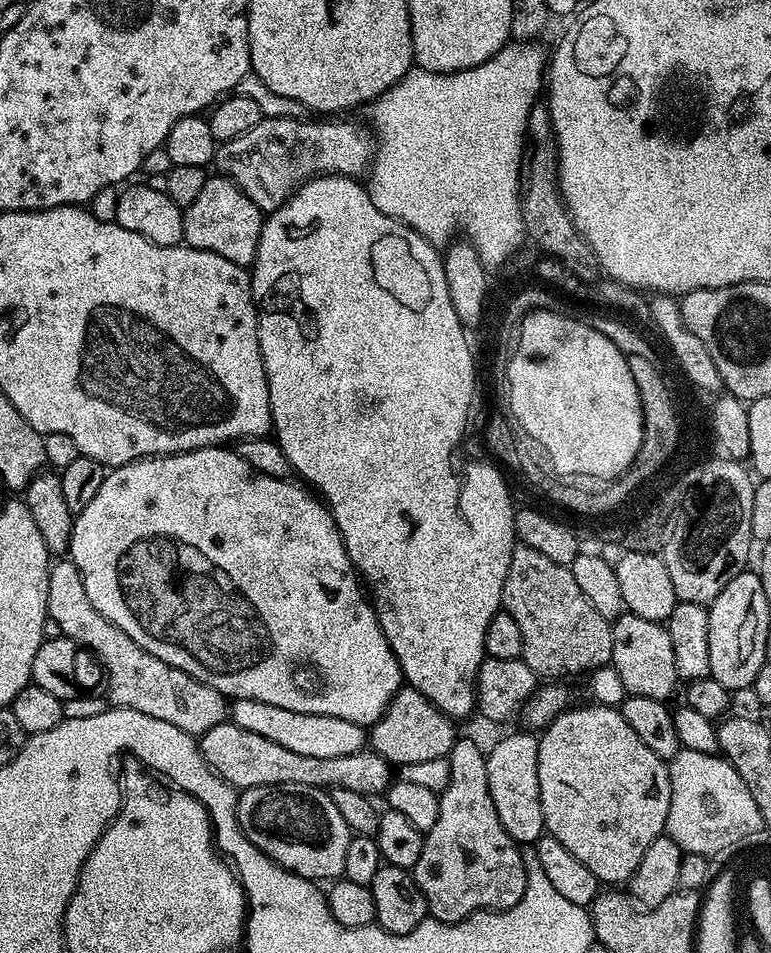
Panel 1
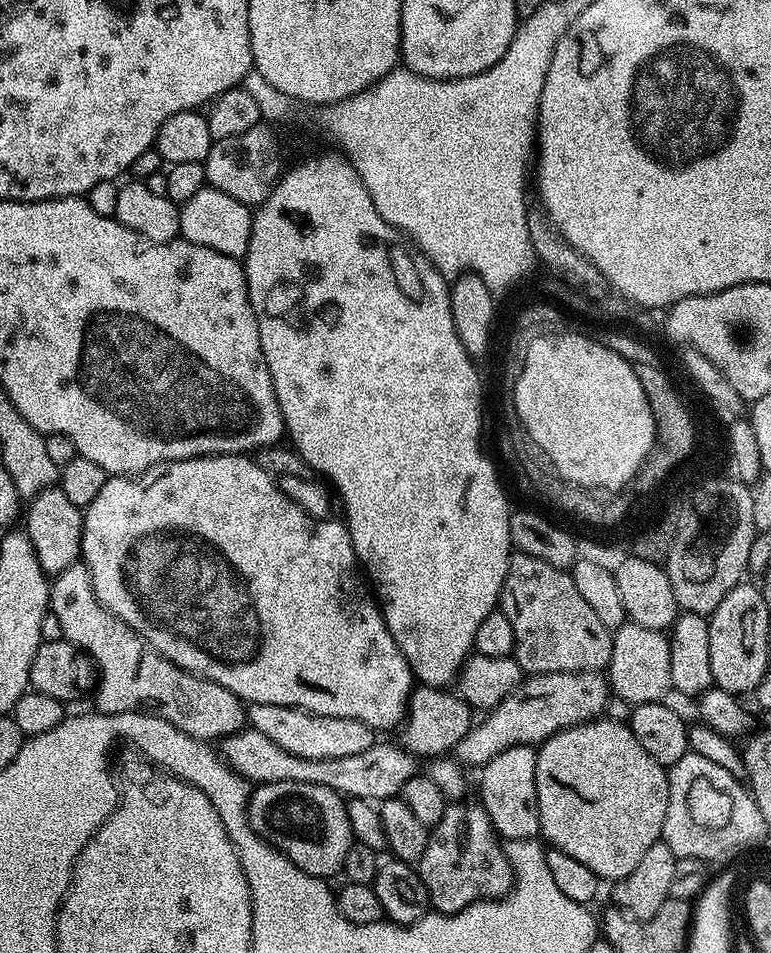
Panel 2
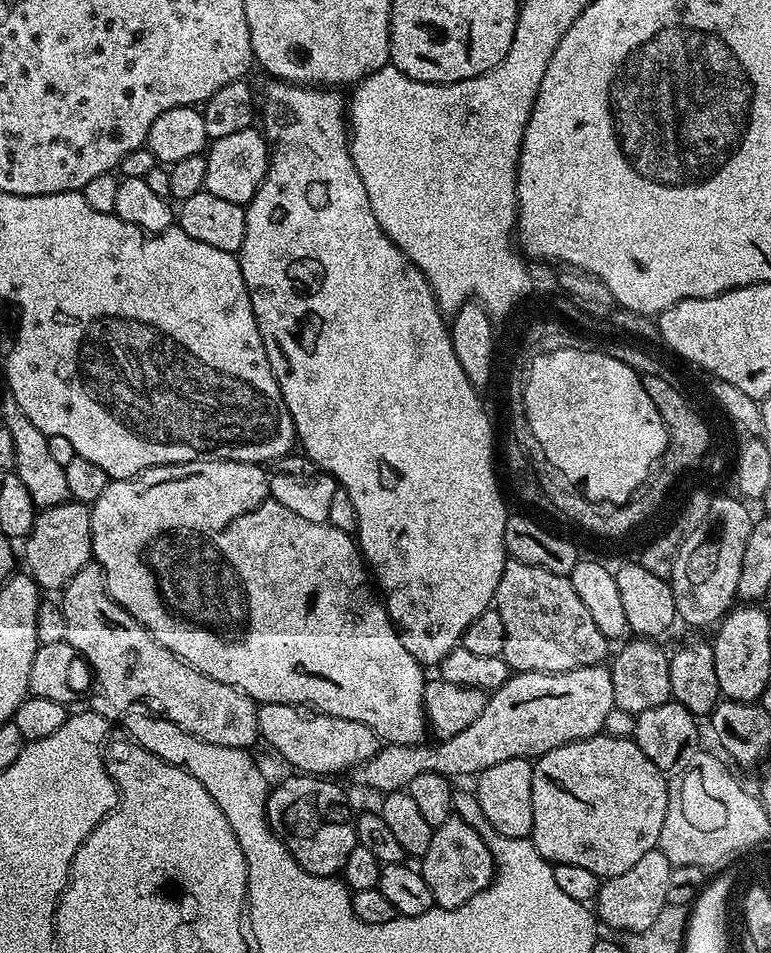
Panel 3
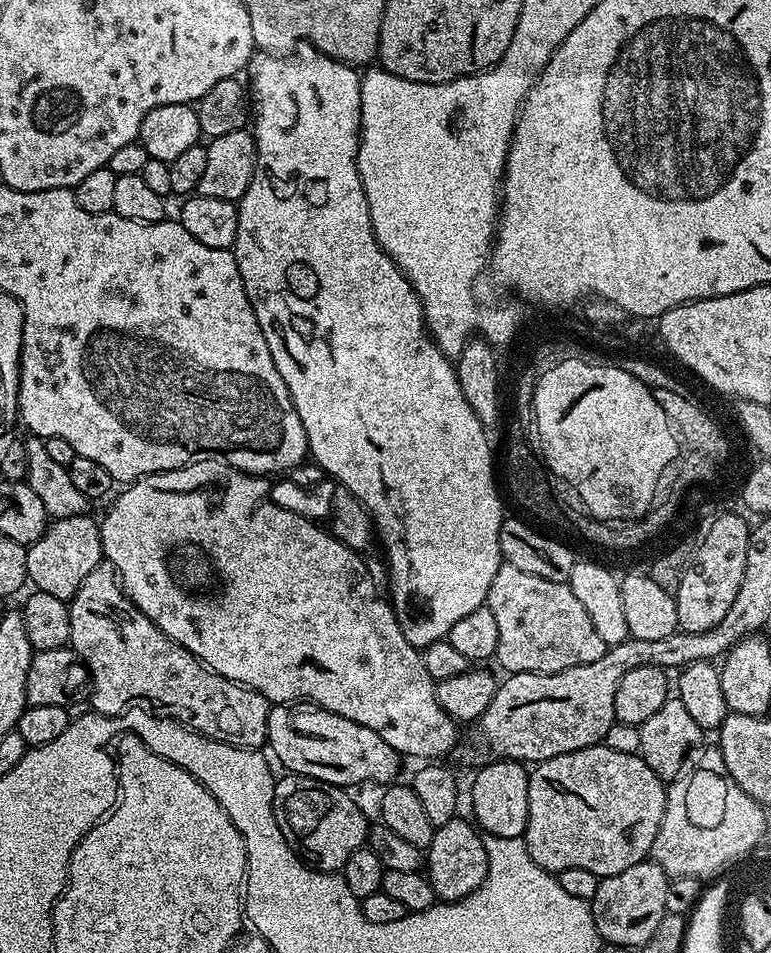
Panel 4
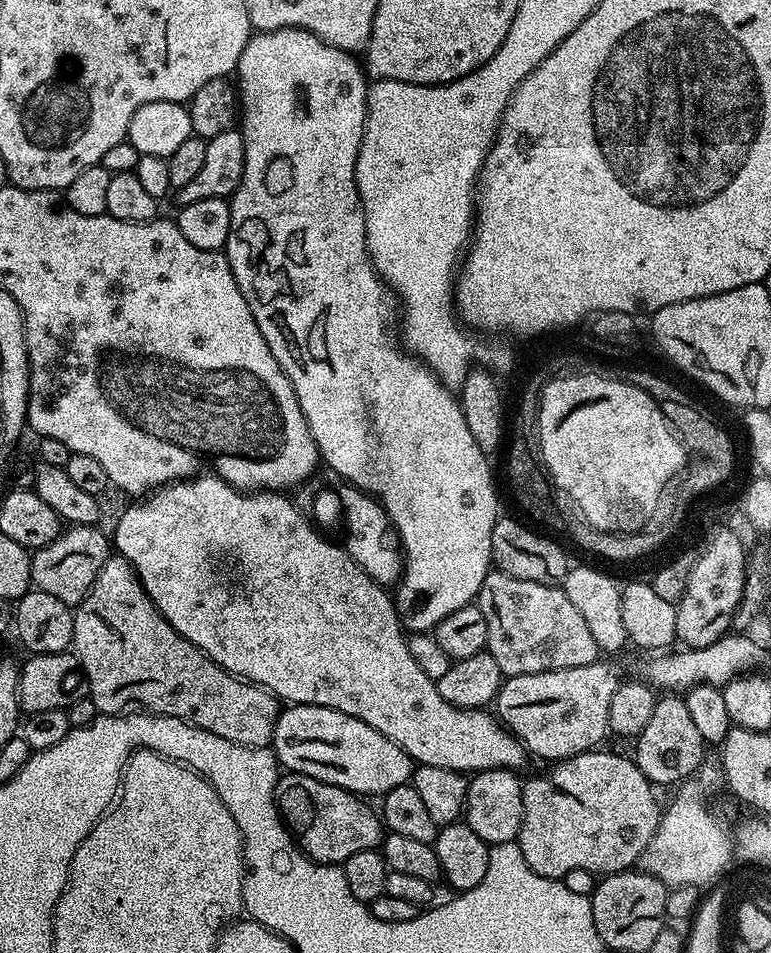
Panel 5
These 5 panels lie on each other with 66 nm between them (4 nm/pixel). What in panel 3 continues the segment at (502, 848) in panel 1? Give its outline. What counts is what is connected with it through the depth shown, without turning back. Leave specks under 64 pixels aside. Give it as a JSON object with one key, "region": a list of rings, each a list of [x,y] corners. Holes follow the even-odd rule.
{"region":[[[453,814],[438,826],[430,838],[430,850],[419,857],[418,871],[430,886],[432,903],[437,908],[457,908],[462,902],[470,902],[474,894],[486,890],[496,875],[496,864],[488,849],[489,841],[481,833],[474,830],[462,818]]]}

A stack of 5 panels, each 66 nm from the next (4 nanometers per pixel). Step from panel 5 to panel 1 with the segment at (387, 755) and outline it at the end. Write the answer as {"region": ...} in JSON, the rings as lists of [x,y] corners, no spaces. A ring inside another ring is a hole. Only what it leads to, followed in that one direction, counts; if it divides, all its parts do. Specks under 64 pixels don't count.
{"region":[[[232,700],[230,720],[242,726],[242,730],[262,734],[262,738],[270,738],[270,742],[278,742],[278,746],[286,746],[286,750],[295,750],[310,758],[342,758],[346,754],[365,751],[366,748],[366,732],[359,724],[346,722],[346,718],[282,710],[282,706],[270,706],[270,702]]]}

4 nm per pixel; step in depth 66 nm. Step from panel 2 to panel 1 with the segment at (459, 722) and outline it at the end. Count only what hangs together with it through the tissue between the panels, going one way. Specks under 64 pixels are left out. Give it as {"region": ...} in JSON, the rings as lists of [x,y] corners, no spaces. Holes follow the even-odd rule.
{"region":[[[401,686],[396,691],[394,698],[388,704],[388,708],[382,714],[377,724],[370,728],[370,748],[383,760],[393,766],[405,764],[417,764],[418,762],[430,762],[430,758],[442,758],[451,752],[458,739],[458,733],[454,725],[453,717],[447,716],[442,710],[438,710],[418,690],[407,686]]]}

